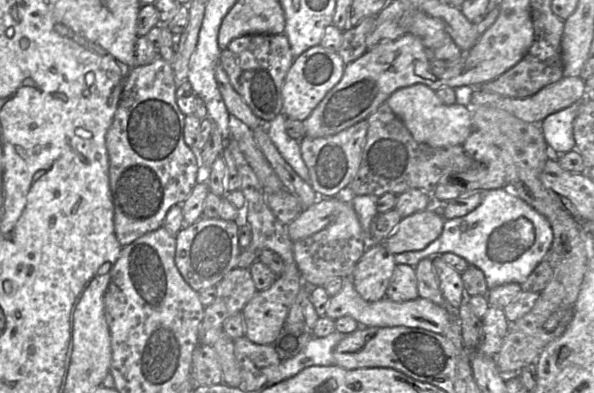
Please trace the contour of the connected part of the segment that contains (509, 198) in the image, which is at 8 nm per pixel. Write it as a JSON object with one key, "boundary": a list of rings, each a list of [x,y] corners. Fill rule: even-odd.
{"boundary":[[[508,185],[482,193],[483,198],[477,208],[465,216],[445,220],[441,235],[423,250],[394,255],[396,264],[415,267],[424,258],[454,253],[483,272],[489,290],[506,283],[521,285],[525,282],[548,255],[553,242],[550,223],[513,194]]]}

